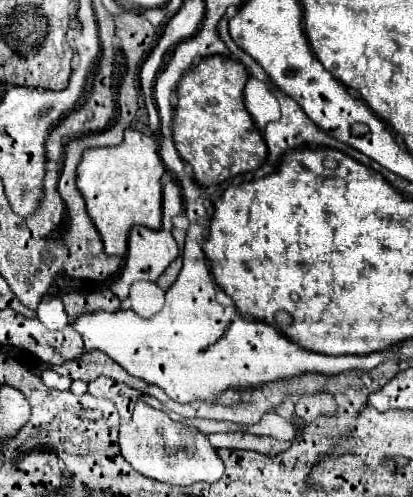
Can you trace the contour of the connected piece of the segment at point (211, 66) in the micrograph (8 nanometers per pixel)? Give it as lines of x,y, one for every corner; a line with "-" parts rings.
225,54
203,58
179,82
179,102
173,114
173,142
179,156
193,168
199,186
219,184
229,176
257,170
267,156
263,136
243,104
245,82
245,66

